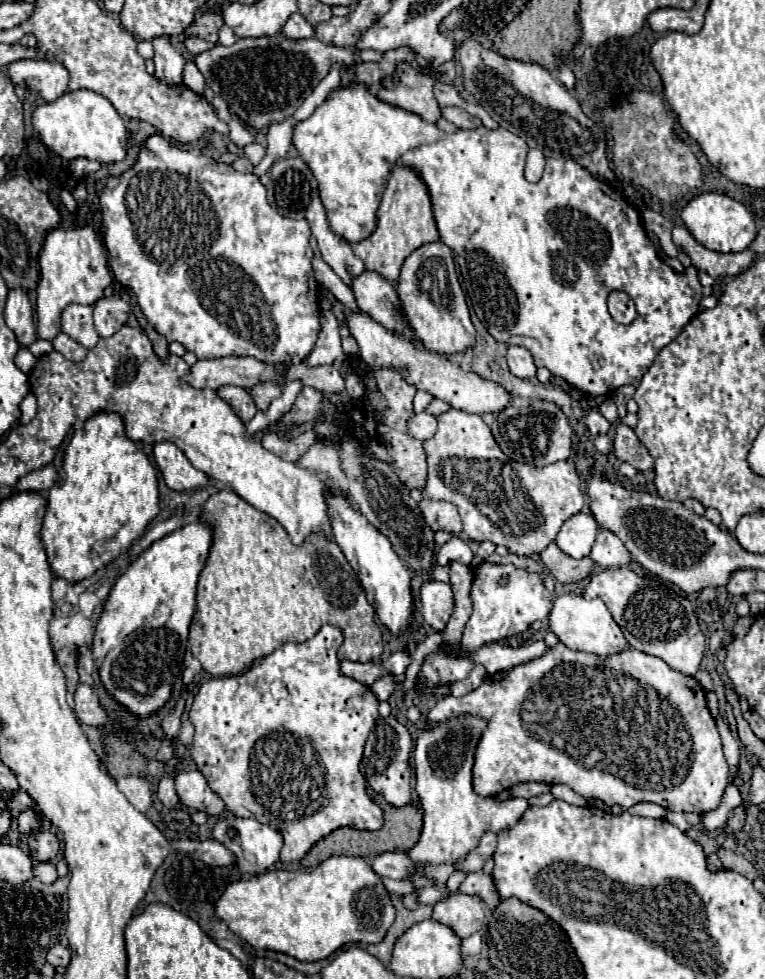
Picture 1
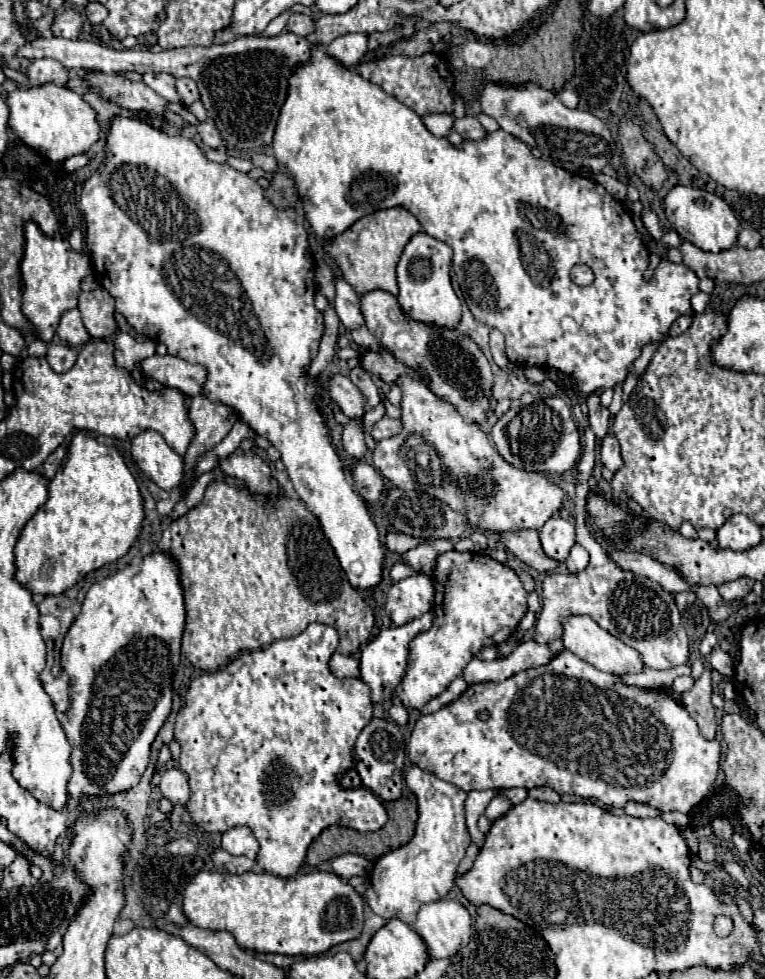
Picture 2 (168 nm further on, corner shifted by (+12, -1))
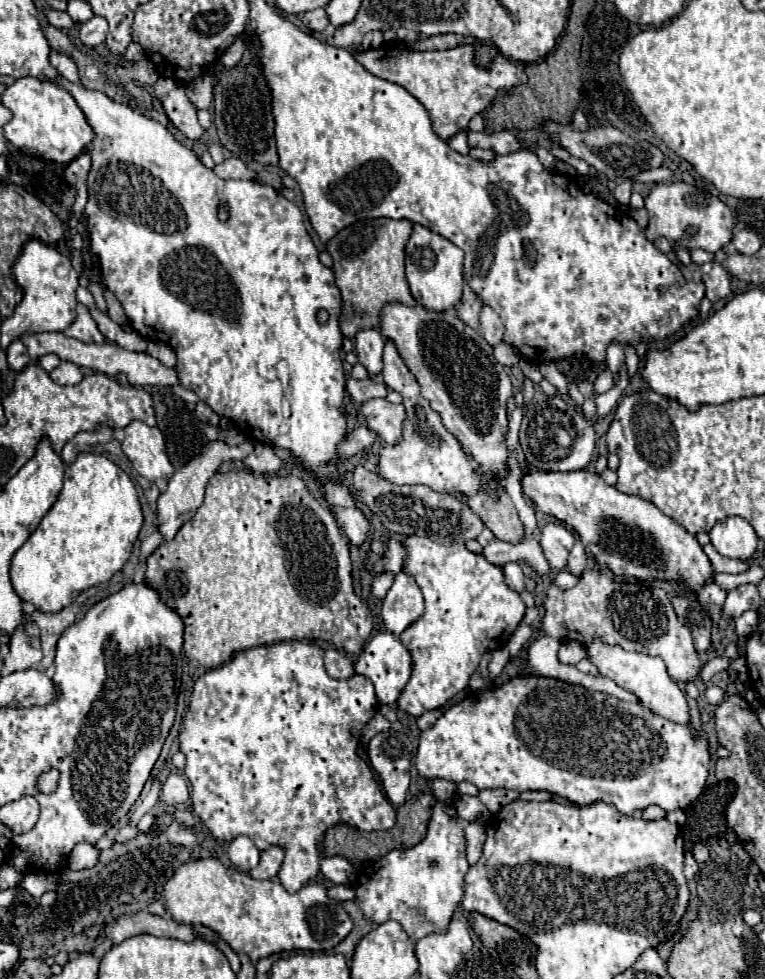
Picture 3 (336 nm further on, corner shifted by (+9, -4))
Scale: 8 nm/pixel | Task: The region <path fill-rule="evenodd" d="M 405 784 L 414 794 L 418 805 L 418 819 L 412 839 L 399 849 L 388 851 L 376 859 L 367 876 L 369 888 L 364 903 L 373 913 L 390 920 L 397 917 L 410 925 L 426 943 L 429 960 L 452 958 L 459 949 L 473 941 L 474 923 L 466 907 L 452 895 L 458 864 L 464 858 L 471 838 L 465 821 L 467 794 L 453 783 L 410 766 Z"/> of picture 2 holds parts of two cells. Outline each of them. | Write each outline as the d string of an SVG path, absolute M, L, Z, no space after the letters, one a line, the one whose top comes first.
M416 765L410 766L404 774L405 784L417 800L416 830L406 845L388 851L372 863L373 869L367 876L370 885L363 898L376 915L387 920L397 917L412 926L423 905L452 895L458 864L464 858L471 838L465 821L467 794L462 789Z
M453 896L423 905L417 913L416 922L411 927L426 943L429 960L452 958L459 949L467 947L474 937L474 923L470 913Z

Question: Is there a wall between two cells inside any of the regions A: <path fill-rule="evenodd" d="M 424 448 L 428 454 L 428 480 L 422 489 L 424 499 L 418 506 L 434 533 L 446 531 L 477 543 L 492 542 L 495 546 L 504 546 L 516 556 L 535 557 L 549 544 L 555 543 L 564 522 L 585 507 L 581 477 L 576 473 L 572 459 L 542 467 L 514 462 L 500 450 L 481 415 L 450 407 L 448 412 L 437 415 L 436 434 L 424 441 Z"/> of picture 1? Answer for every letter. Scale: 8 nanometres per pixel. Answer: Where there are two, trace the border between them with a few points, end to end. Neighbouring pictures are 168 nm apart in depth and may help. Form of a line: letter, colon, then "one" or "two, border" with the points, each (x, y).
A: two, border (424, 498), (442, 499), (453, 503), (461, 522), (462, 535)

